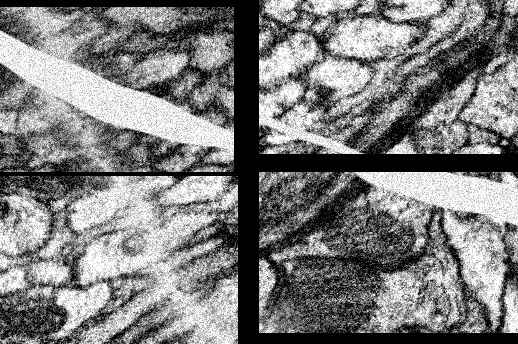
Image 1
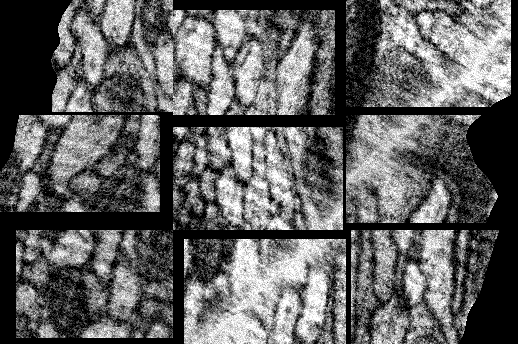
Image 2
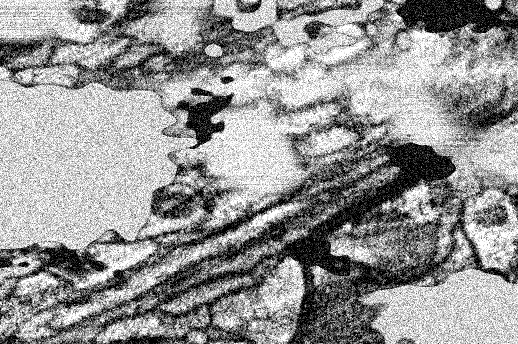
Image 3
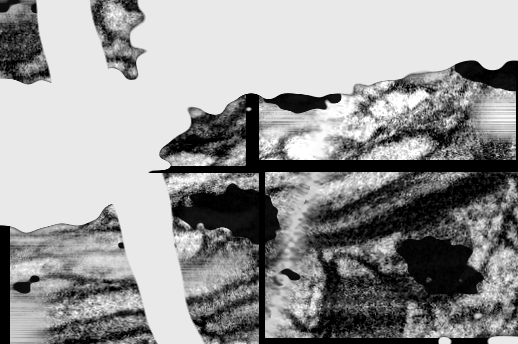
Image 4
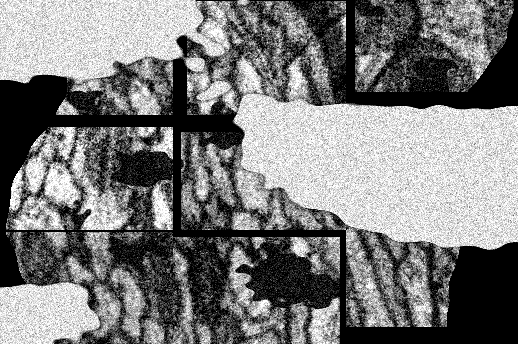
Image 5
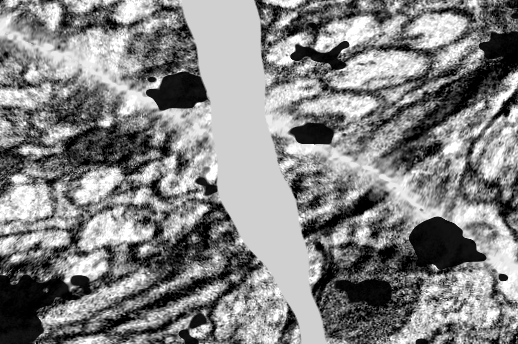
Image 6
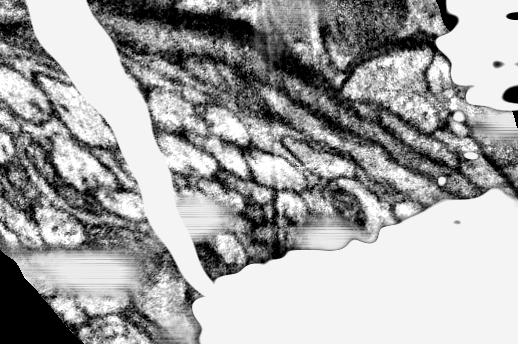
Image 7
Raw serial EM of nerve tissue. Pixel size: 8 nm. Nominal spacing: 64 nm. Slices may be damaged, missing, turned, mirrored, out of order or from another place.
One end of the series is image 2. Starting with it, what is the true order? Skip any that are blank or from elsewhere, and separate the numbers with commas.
2, 4, 5, 7, 3, 1, 6

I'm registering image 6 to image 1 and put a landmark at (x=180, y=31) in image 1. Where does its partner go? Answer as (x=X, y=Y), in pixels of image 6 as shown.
(x=148, y=71)

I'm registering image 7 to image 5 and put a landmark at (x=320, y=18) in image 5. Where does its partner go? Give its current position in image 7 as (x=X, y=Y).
(x=239, y=15)

